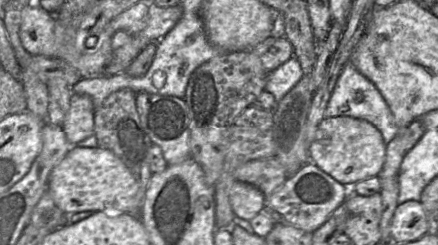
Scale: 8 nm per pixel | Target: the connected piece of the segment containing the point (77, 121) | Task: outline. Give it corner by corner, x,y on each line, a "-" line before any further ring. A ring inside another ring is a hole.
74,93
63,124
67,141
71,146
94,134
94,103
86,94

